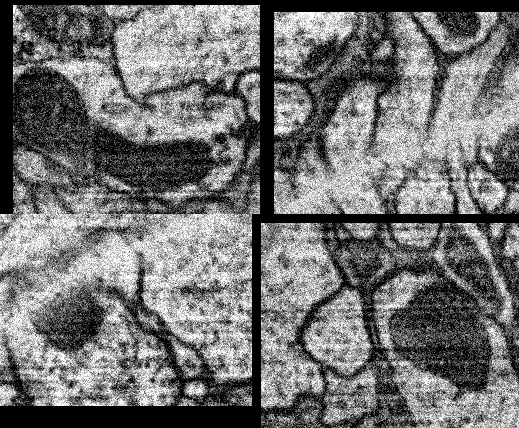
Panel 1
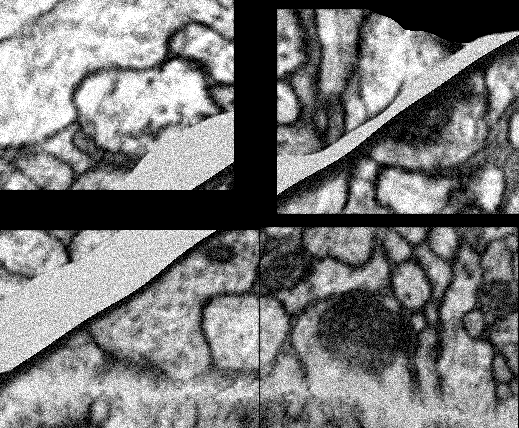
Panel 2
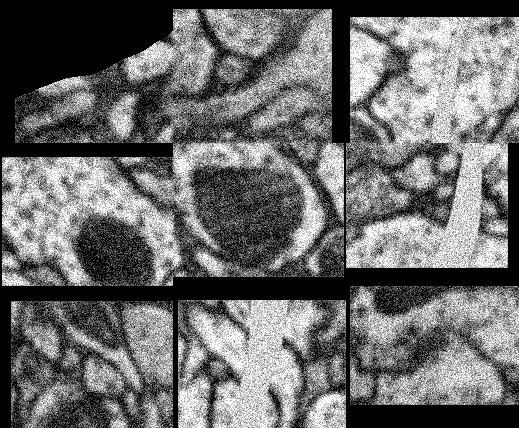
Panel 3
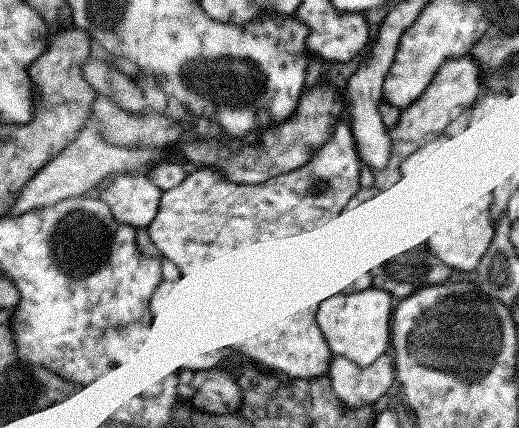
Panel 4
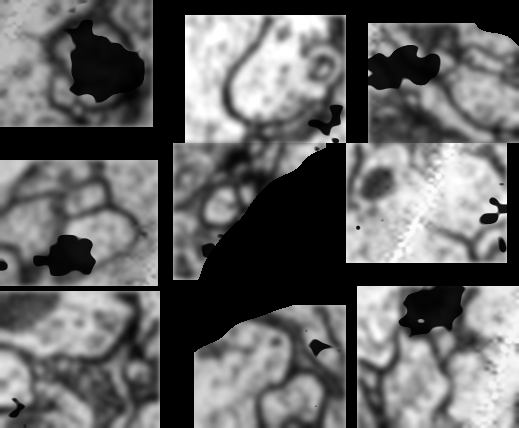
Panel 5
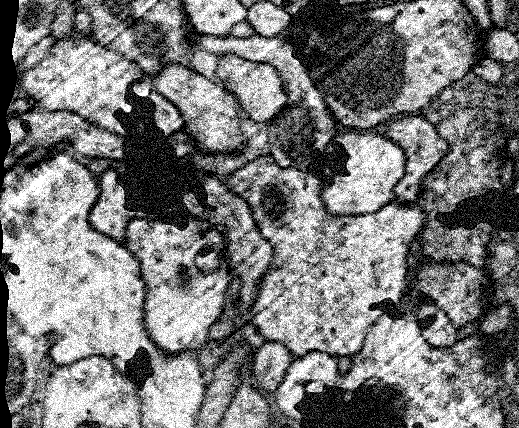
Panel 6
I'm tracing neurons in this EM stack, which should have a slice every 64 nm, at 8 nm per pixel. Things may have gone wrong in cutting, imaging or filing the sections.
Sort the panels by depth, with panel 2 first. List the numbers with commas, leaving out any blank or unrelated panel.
2, 5, 6, 4, 3, 1

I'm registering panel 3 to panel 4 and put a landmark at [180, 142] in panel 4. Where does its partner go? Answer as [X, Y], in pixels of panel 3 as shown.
[248, 110]

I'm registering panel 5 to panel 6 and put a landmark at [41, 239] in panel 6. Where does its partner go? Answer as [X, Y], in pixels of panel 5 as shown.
[217, 374]

